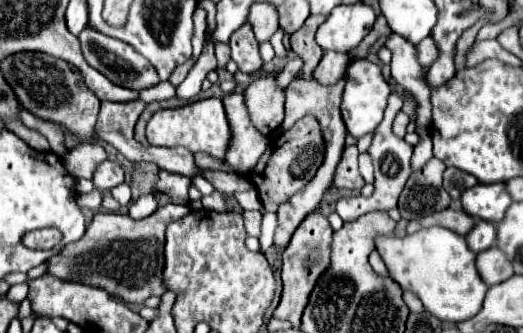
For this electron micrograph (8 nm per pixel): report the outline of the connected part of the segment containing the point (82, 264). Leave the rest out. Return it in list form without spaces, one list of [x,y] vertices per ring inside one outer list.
[[[168,203],[156,209],[150,217],[134,221],[124,213],[96,213],[84,235],[60,249],[58,255],[50,257],[48,271],[62,281],[94,285],[108,291],[112,297],[120,297],[126,303],[142,305],[152,295],[162,295],[164,269],[164,231],[170,221],[182,219],[190,211],[188,205]]]

